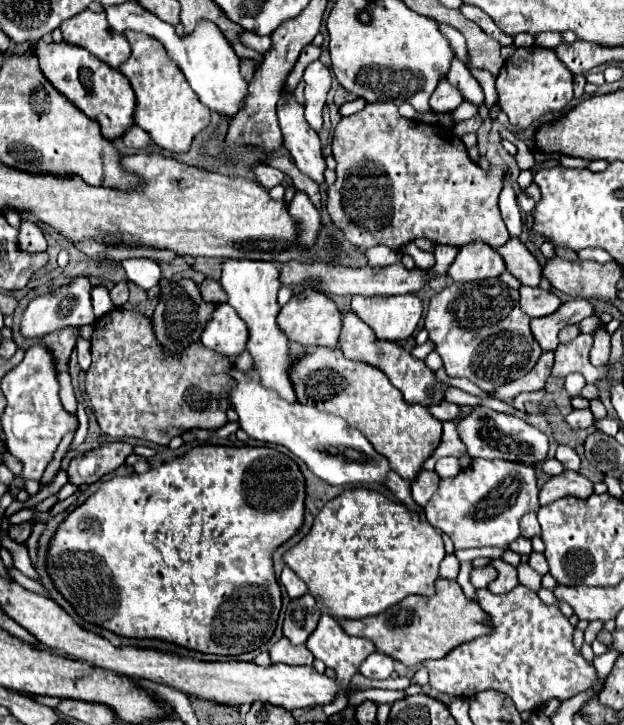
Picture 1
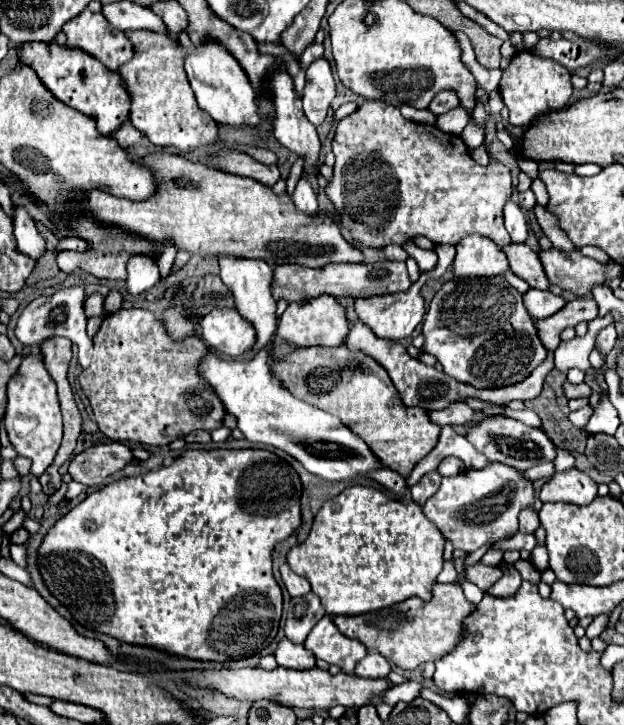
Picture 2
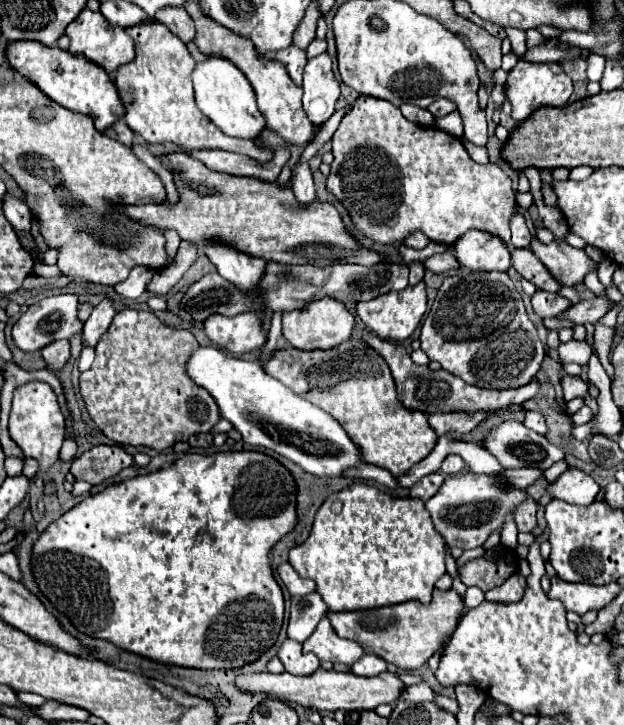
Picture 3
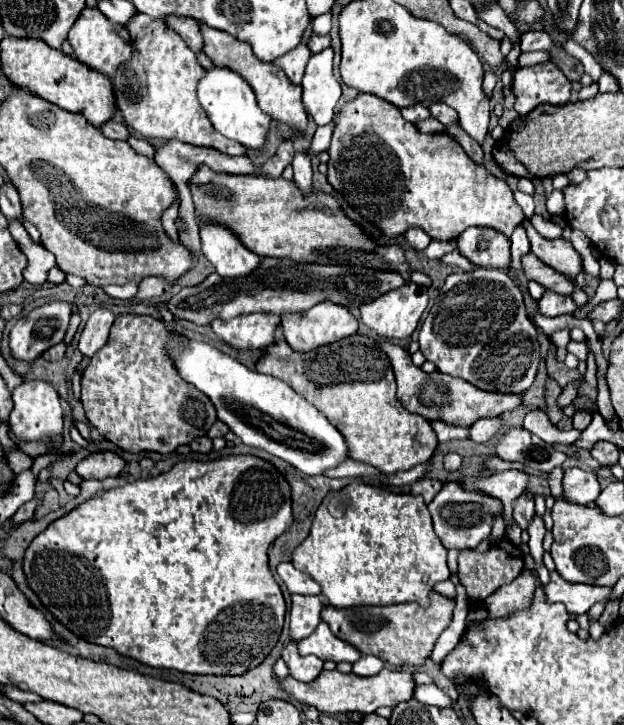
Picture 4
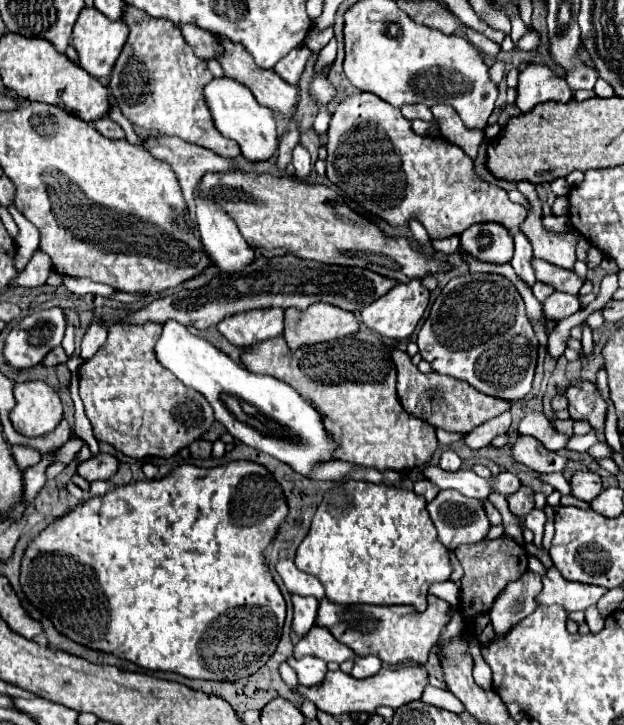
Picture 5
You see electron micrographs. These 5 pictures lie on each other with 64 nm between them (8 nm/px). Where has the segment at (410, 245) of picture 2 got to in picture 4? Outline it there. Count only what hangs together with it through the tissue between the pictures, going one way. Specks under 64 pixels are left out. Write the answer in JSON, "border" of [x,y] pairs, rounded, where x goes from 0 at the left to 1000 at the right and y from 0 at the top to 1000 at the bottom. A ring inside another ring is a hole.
{"border":[[[734,343],[721,348],[721,350],[715,350],[715,353],[708,356],[708,361],[712,361],[712,364],[721,364],[721,367],[737,367],[740,372],[760,372],[760,370],[763,370],[763,364],[755,363]]]}

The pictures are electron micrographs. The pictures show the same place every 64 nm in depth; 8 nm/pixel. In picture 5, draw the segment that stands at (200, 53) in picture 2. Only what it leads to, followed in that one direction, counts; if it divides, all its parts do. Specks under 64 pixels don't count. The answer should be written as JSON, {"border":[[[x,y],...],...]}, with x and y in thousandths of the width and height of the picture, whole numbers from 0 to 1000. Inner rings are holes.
{"border":[[[343,108],[330,119],[327,132],[353,185],[369,193],[378,193],[388,215],[397,223],[423,223],[442,212],[446,185],[442,185],[439,154],[433,154],[433,149],[410,143],[410,135],[397,127],[397,121],[388,121],[388,116],[378,116],[378,110],[372,108]]]}

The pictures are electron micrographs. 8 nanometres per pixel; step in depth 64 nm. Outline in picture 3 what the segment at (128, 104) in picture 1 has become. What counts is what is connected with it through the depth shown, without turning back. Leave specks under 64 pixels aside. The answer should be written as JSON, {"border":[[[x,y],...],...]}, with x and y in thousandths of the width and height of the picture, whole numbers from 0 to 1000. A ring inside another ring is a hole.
{"border":[[[48,55],[48,58],[13,58],[10,83],[22,99],[58,116],[80,138],[93,141],[96,146],[115,154],[144,160],[160,182],[199,160],[199,146],[192,143],[186,119],[176,110],[176,105],[167,99],[167,94],[144,88],[144,83],[131,77],[115,77],[106,69],[77,66],[64,58]]]}

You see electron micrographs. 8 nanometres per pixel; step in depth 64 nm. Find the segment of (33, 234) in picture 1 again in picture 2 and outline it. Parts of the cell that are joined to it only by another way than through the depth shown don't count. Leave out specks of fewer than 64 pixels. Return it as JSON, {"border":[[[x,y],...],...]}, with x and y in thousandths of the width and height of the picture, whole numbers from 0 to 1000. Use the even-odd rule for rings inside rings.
{"border":[[[29,284],[26,292],[22,292],[22,306],[19,309],[22,309],[22,326],[29,331],[32,348],[61,359],[71,348],[71,331],[58,320],[58,312],[54,312],[54,303],[48,301],[48,295],[38,287]]]}

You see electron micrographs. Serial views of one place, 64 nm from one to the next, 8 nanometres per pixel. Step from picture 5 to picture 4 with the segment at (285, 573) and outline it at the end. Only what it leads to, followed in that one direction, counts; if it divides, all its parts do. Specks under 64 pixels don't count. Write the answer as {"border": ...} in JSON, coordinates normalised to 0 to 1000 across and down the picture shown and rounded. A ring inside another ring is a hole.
{"border":[[[452,775],[446,778],[446,794],[458,806],[465,819],[497,819],[497,822],[513,822],[513,806],[494,794],[490,789],[481,789],[468,781],[468,775]]]}

